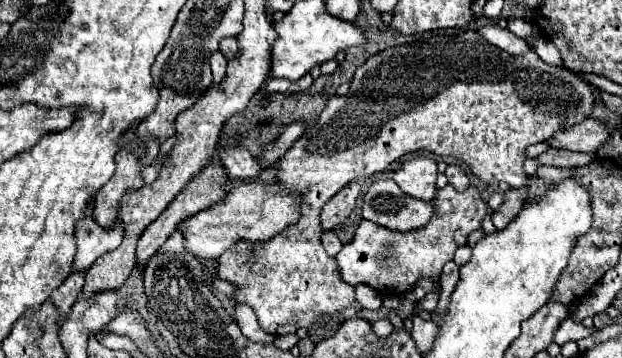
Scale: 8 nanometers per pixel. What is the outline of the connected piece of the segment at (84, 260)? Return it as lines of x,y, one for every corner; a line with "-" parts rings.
86,216
76,230
78,252
74,258
72,272
86,272
94,264
94,260
120,246
124,234
120,224
114,224
114,228
102,228
94,222
92,216

